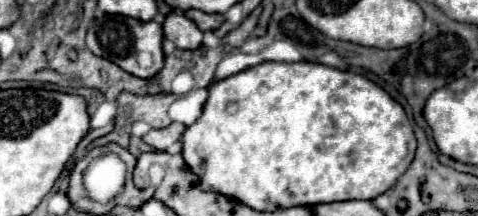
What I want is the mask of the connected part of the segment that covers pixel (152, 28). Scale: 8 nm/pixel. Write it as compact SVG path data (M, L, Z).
M99 16L95 24L87 32L87 48L117 64L125 72L137 78L153 78L161 72L165 56L163 56L163 28L155 20L143 22L127 16Z

